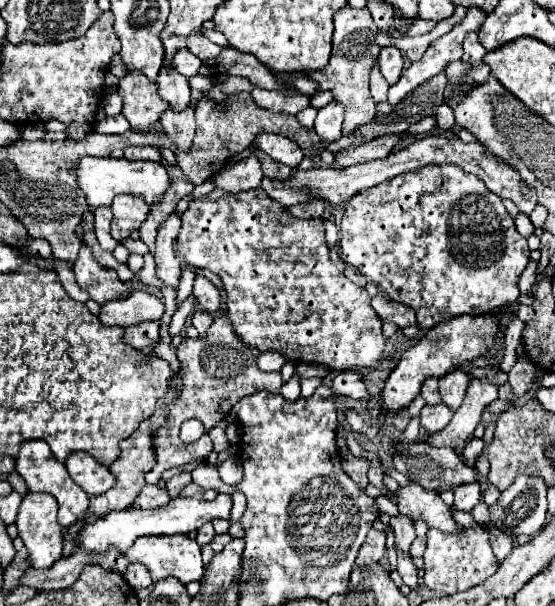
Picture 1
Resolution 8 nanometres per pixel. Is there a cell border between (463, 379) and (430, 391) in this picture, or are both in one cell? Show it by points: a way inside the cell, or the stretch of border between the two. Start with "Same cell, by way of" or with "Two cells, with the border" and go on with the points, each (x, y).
Two cells, with the border (438, 379), (442, 403)

